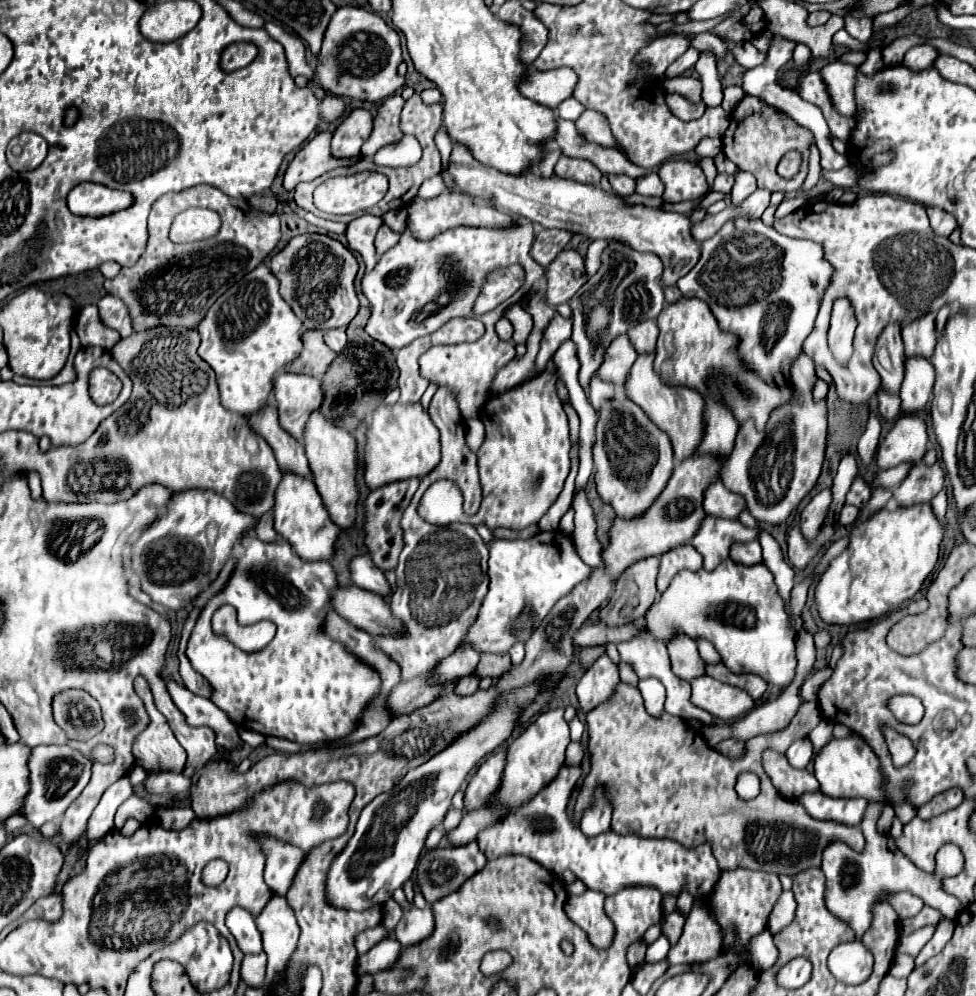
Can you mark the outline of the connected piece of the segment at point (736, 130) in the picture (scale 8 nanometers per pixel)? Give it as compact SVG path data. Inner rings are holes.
M749 94L743 96L739 106L731 114L731 126L727 128L723 136L723 154L735 162L741 170L751 172L757 178L757 186L765 188L769 192L785 192L793 194L801 190L805 178L807 178L807 162L809 162L809 144L813 142L813 136L807 128L793 122L785 112L765 104L759 98L753 98ZM785 152L801 152L801 168L797 176L785 180L777 174L777 164L785 156Z

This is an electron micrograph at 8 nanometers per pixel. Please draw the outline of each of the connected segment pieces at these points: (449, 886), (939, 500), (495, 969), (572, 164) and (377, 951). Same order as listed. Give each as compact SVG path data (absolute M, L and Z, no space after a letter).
M475 842L463 844L463 846L437 846L433 850L425 850L417 862L417 886L419 892L425 896L425 900L431 904L451 892L455 892L467 878L471 878L473 874L477 874L483 866L485 866L487 858L483 856L483 852L477 848Z
M941 490L941 492L931 500L931 504L933 504L935 516L943 522L943 520L945 520L945 510L947 510L947 494L945 494L945 490Z
M497 950L497 952L485 954L485 958L481 962L481 970L483 970L483 974L493 976L493 974L499 974L501 970L505 970L509 964L511 964L511 956L507 952Z
M565 155L559 158L559 162L555 166L555 174L565 176L567 180L577 180L577 182L585 182L585 184L599 184L599 180L603 176L599 172L599 168L593 166L593 162Z
M393 936L383 938L369 952L360 956L357 962L357 975L362 976L365 972L375 974L383 968L389 968L399 958L399 942L393 940Z

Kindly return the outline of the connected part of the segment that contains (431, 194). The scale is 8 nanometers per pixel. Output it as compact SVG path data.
M435 176L435 178L429 178L429 180L425 180L425 182L421 184L417 196L421 196L421 198L435 198L435 196L439 196L443 190L445 190L445 186L443 186L441 176Z

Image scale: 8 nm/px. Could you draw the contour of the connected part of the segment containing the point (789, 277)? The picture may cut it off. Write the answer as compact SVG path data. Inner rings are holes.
M737 218L733 222L727 222L713 238L701 244L701 260L687 276L677 282L677 286L683 296L707 302L719 322L719 328L723 332L735 334L741 340L737 354L741 356L741 362L749 372L761 376L765 384L783 388L789 384L793 360L797 360L803 350L805 338L813 330L821 306L821 294L825 294L831 274L833 266L825 260L821 244L787 238L775 228L765 226L761 220L749 222L747 218Z

